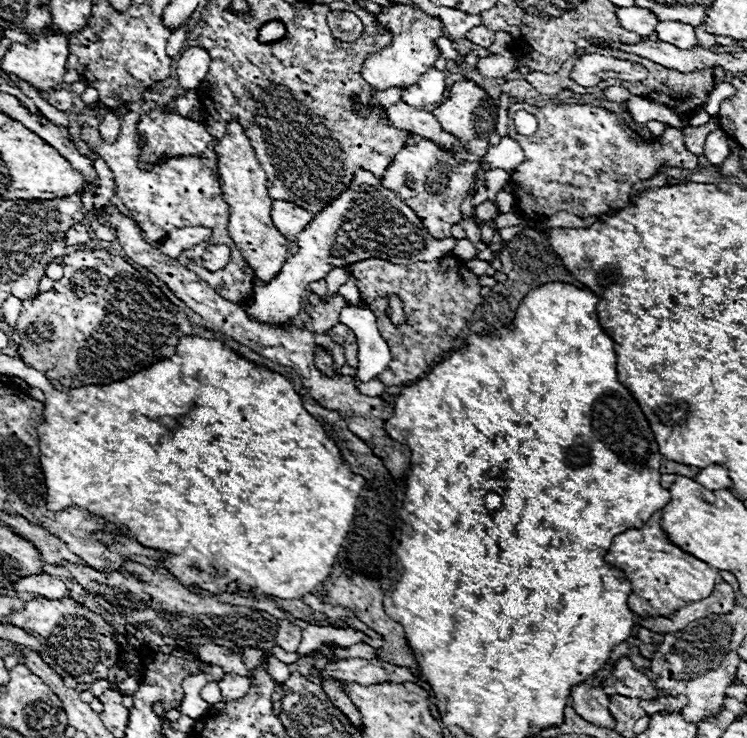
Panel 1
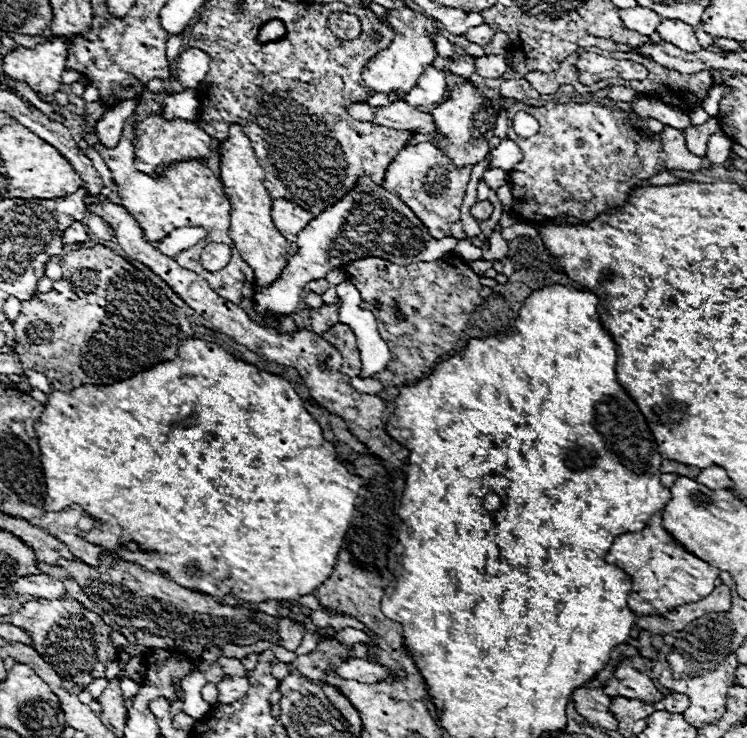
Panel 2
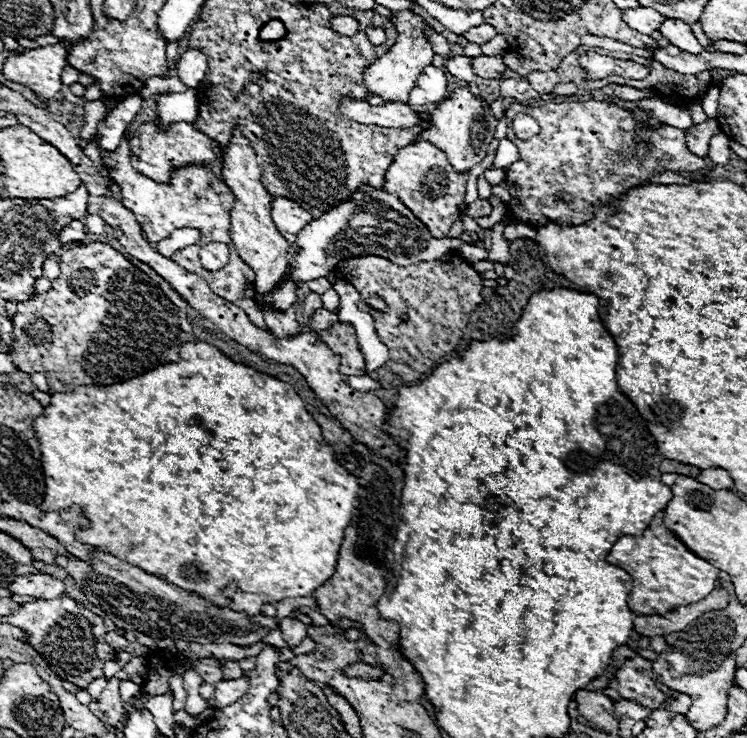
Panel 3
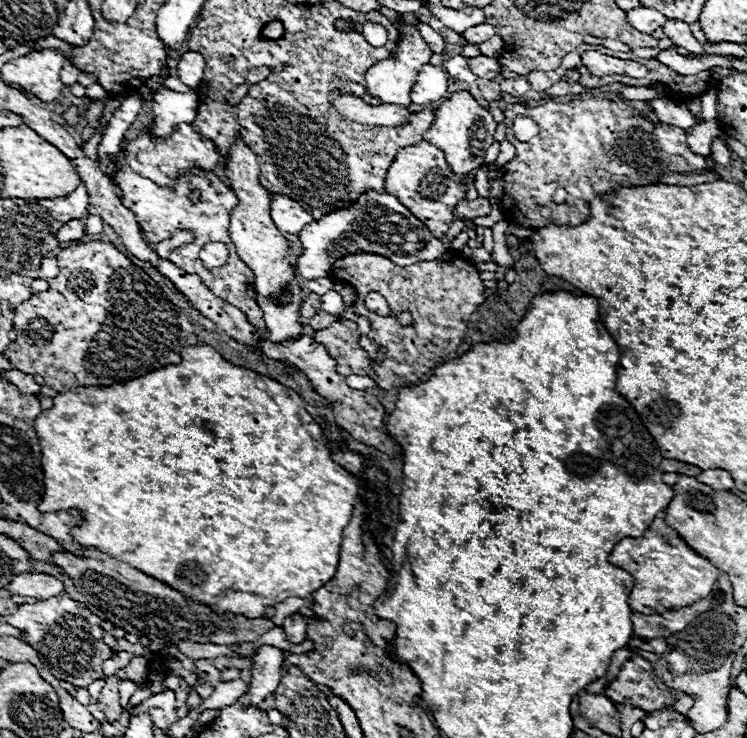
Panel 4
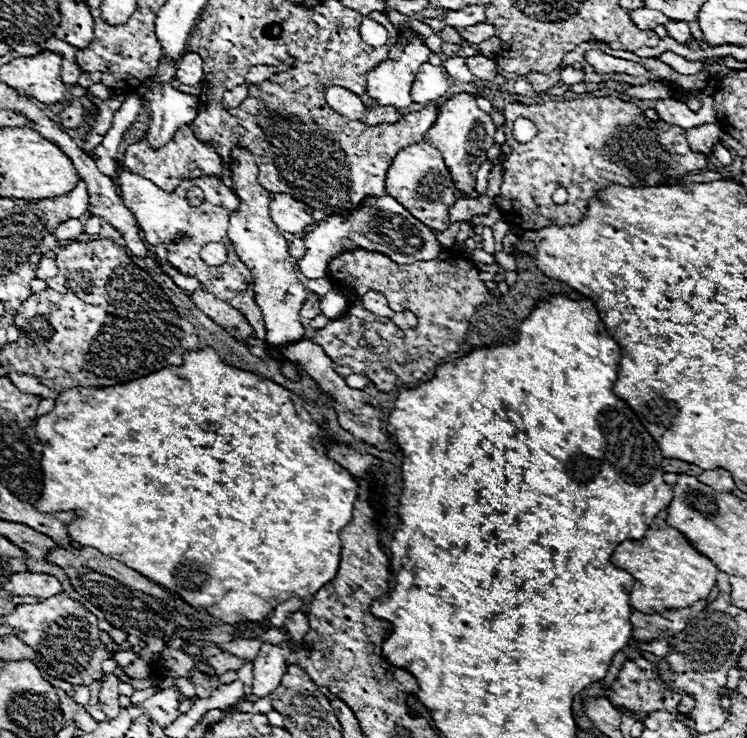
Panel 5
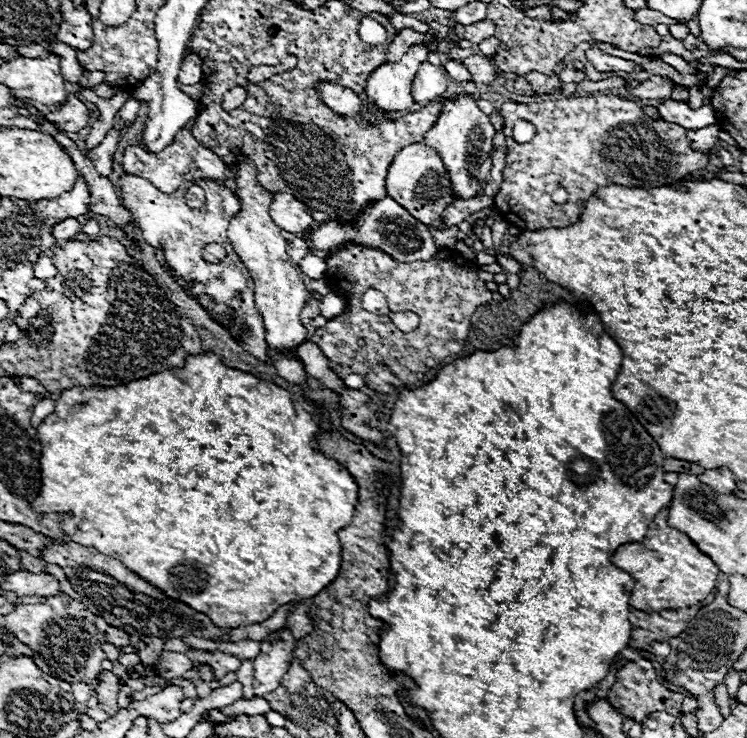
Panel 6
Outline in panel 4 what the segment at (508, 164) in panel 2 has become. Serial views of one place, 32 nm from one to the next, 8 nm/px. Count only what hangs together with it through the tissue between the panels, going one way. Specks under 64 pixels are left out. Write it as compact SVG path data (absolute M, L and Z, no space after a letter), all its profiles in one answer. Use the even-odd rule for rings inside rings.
M500 142L500 154L496 158L496 166L504 166L506 162L510 162L510 158L514 156L514 146L510 142Z

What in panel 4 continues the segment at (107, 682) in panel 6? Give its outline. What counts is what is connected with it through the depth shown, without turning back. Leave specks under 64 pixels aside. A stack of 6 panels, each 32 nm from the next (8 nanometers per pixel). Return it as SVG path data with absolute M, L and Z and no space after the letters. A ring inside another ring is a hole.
M110 676L104 678L104 688L100 692L100 700L98 700L98 708L106 714L106 722L112 722L120 716L120 712L124 710L120 706L120 694L118 694L118 678Z

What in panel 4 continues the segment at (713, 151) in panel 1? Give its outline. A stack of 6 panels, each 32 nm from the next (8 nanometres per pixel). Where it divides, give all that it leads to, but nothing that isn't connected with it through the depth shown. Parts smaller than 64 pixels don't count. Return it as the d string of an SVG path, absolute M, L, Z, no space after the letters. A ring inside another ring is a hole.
M718 136L714 142L712 142L712 160L714 162L718 162L718 164L730 164L730 150L728 150L728 146L726 146L726 140L722 138L722 136Z

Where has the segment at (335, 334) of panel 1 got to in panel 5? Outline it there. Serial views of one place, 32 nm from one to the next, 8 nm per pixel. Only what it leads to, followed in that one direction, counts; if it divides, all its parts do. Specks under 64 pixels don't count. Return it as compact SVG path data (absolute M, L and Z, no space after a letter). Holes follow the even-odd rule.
M348 250L338 254L328 264L326 276L334 288L348 288L352 294L352 302L348 306L350 316L340 316L324 330L316 330L312 342L320 344L336 364L350 366L354 372L366 376L380 392L392 392L424 380L424 376L446 356L458 352L464 344L470 316L476 312L476 306L490 298L488 288L478 278L476 264L468 262L458 250L448 250L440 258L428 262L420 260L414 264L396 264L386 254L376 254L372 250ZM368 290L382 292L394 312L414 312L418 316L418 326L404 332L390 318L364 310L362 296ZM362 336L366 338L368 346L358 344Z

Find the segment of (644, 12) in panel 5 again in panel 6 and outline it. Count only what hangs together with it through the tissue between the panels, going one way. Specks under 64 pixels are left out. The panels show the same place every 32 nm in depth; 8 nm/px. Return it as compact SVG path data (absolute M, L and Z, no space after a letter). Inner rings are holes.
M650 8L638 10L634 18L636 18L638 22L642 22L642 24L650 24L650 26L656 26L656 24L674 24L674 22L678 22L678 20L672 20L672 18L660 14L660 12L656 12L656 10L650 10Z

